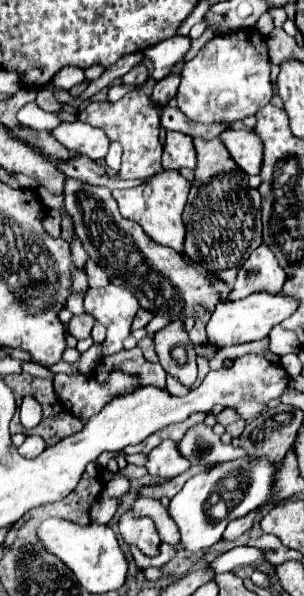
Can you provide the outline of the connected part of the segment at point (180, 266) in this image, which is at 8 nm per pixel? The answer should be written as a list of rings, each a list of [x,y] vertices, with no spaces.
[[[74,178],[66,180],[64,186],[64,210],[70,214],[74,230],[84,244],[88,256],[108,274],[110,282],[130,290],[140,306],[154,316],[166,318],[186,318],[192,316],[196,320],[194,328],[190,330],[190,340],[196,346],[206,342],[206,322],[220,302],[218,292],[210,286],[210,280],[194,270],[184,258],[158,242],[152,242],[132,220],[126,220],[118,212],[118,204],[112,198],[112,192],[106,186],[92,186]]]

